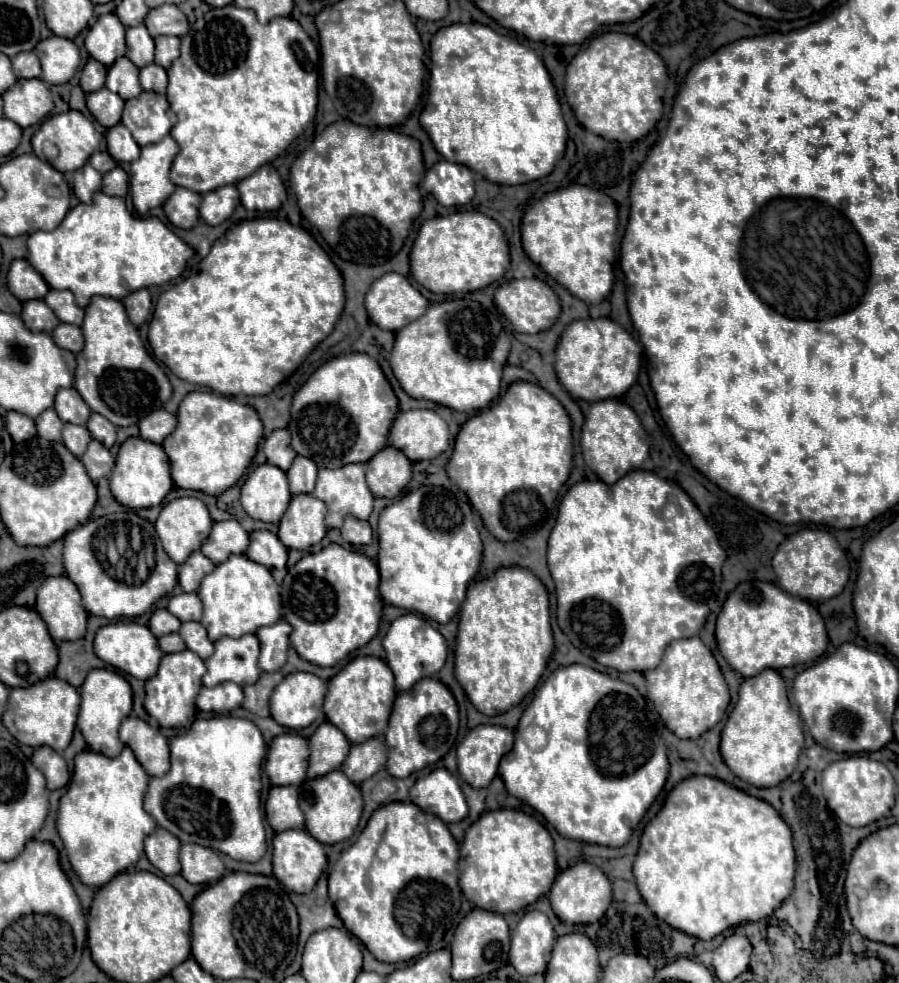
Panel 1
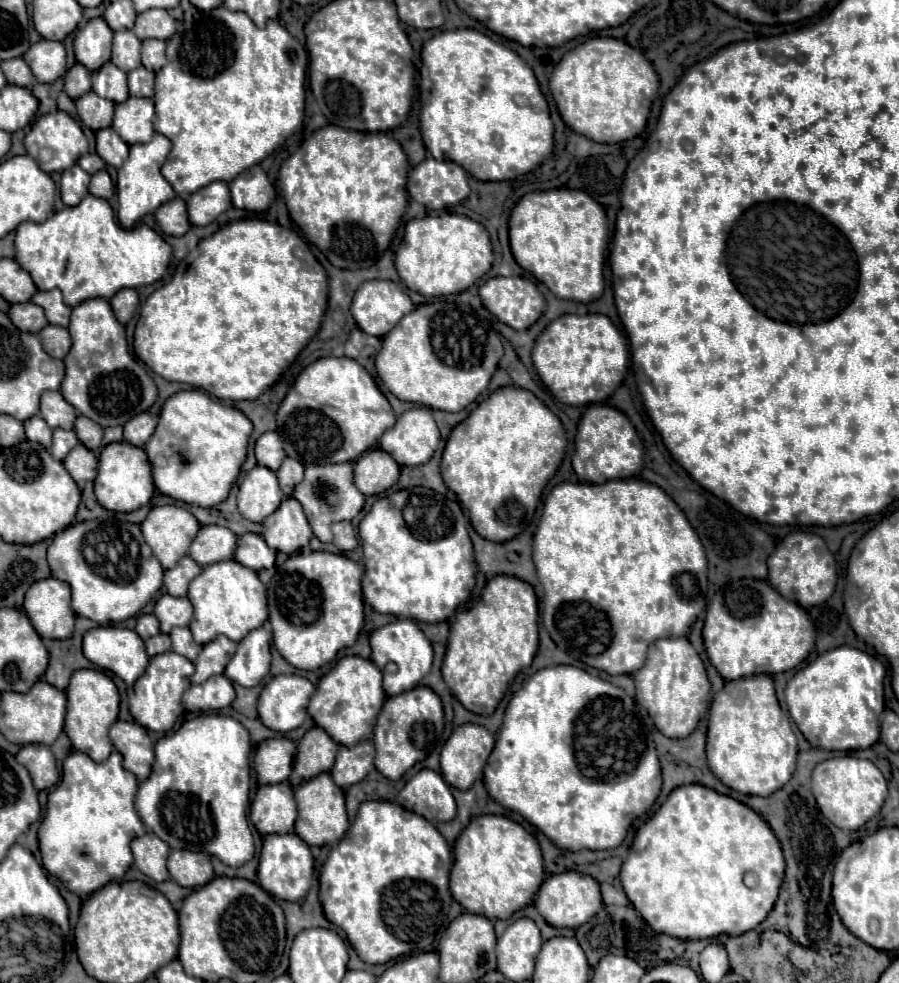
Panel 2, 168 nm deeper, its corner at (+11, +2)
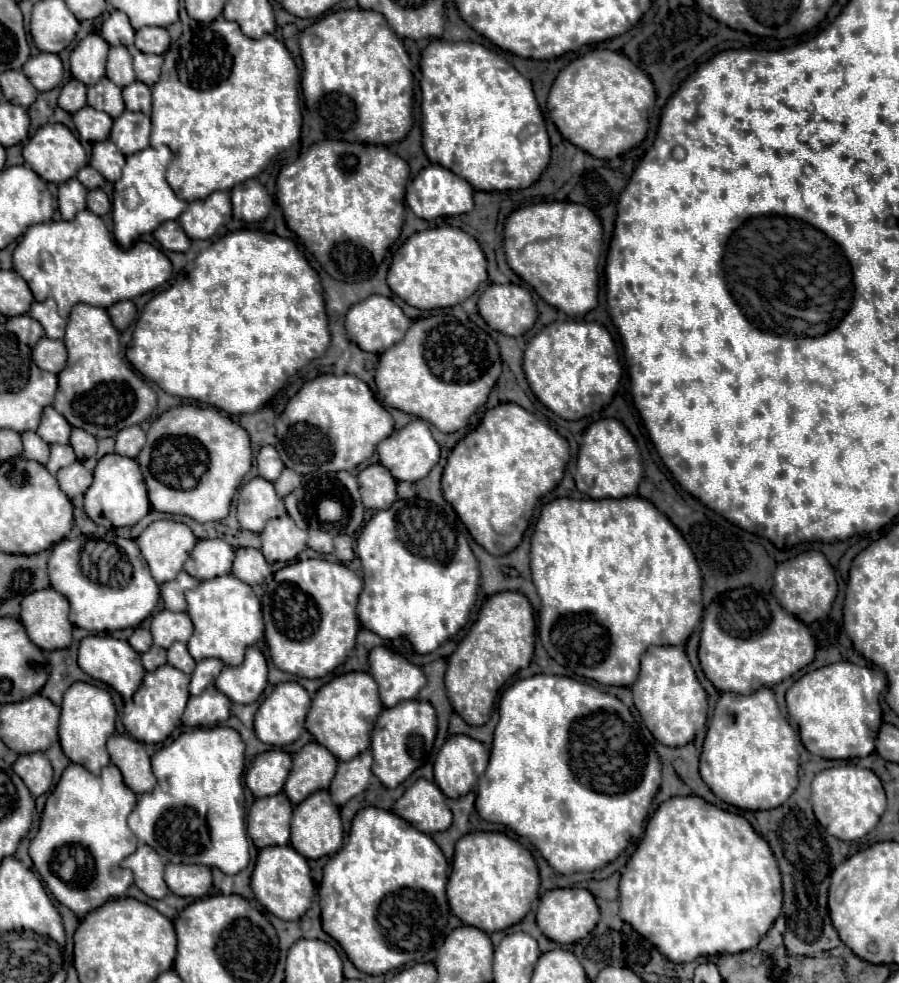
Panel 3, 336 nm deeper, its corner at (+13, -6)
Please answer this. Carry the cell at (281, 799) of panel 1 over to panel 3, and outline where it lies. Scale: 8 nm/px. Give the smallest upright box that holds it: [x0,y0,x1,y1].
[248,792,292,848]

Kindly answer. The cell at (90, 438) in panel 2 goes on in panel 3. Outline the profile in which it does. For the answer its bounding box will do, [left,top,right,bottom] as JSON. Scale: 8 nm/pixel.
[70,428,98,460]

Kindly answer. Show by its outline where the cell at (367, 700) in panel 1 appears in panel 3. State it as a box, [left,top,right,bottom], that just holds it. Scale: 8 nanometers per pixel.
[306,672,384,760]

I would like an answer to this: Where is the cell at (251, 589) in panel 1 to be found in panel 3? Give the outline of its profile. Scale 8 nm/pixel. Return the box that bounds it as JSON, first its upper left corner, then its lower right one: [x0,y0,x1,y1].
[186,574,264,664]

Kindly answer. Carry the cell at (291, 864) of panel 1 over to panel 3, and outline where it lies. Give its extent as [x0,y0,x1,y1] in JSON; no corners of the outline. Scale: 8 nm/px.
[252,846,314,920]

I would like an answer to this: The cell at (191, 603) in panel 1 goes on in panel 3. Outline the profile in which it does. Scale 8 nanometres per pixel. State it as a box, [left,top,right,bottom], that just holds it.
[150,610,192,648]

